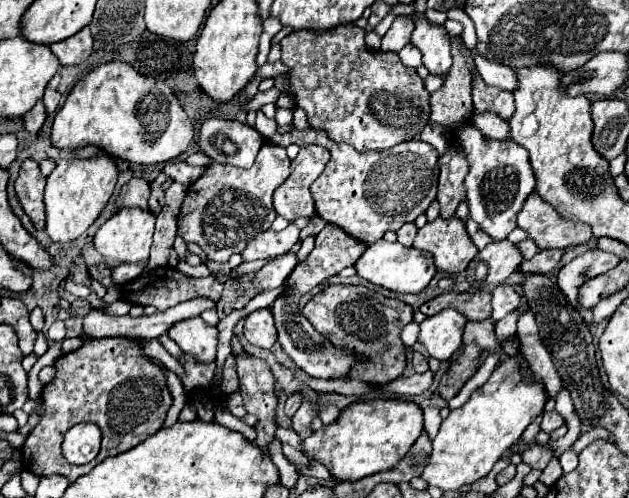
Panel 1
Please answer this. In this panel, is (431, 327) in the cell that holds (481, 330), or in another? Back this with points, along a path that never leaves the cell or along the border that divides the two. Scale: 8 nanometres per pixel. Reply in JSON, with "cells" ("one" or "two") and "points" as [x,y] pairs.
{"cells":"two","points":[[464,344],[463,337],[465,332],[465,325],[468,323],[468,321]]}

